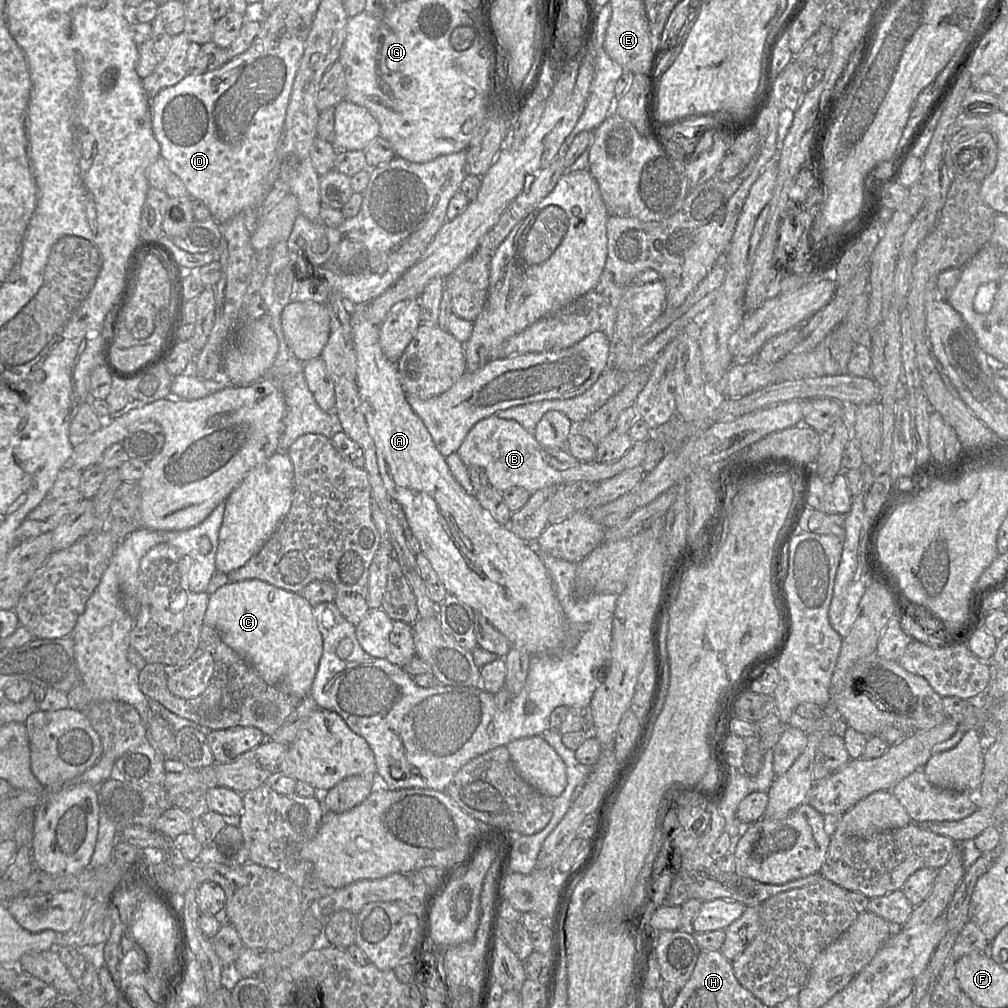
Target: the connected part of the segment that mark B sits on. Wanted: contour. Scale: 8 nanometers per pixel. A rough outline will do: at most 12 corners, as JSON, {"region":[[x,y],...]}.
{"region":[[517,421],[477,422],[457,453],[488,484],[531,494],[601,483],[639,466],[647,441],[612,463],[541,446]]}

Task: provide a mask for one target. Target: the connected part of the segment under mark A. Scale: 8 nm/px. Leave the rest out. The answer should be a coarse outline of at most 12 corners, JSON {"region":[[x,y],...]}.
{"region":[[350,306],[388,495],[449,595],[531,656],[567,621],[533,546],[457,482]]}

